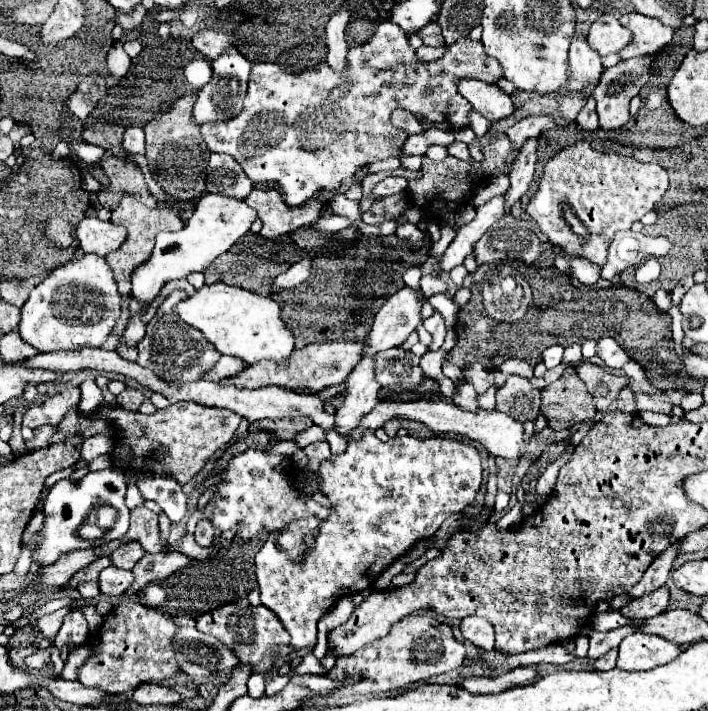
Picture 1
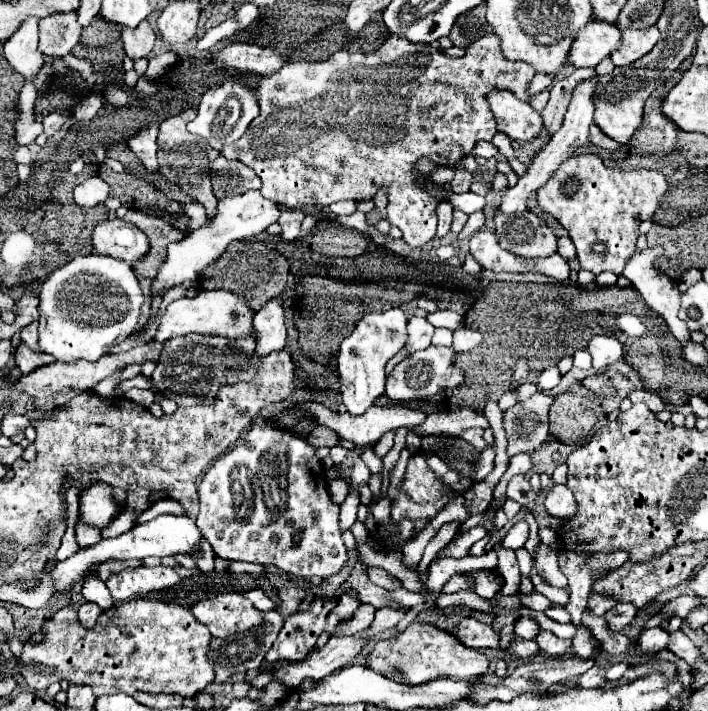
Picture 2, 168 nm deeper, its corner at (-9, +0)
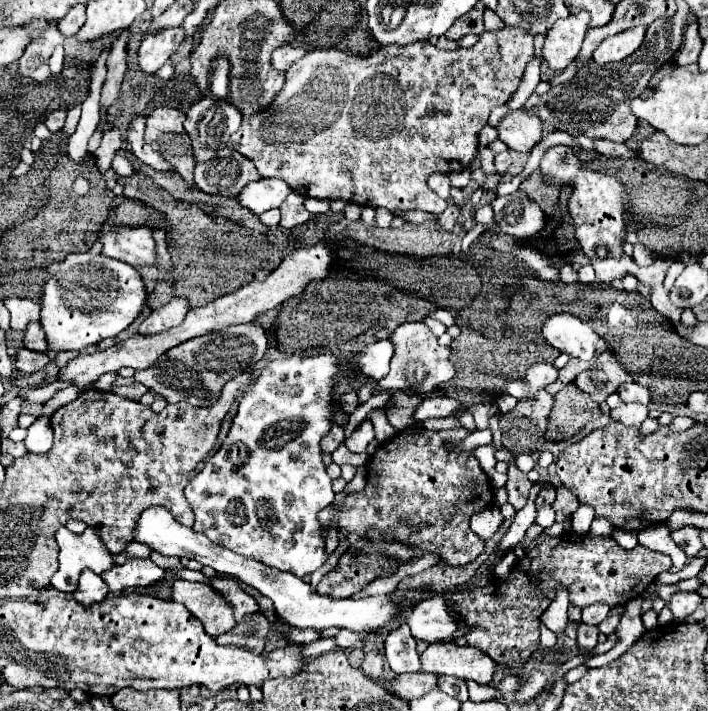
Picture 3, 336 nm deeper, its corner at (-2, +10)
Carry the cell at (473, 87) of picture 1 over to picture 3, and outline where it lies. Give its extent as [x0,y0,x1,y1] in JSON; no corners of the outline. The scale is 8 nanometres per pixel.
[497,110,543,152]

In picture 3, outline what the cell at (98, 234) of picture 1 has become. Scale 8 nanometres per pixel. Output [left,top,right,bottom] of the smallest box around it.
[97,222,155,268]

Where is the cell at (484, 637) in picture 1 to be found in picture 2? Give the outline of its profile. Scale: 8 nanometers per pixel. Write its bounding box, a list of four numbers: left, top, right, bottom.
[454,616,498,648]

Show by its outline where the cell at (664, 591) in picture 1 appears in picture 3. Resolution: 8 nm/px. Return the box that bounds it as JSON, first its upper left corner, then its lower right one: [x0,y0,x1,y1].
[583,604,615,626]

